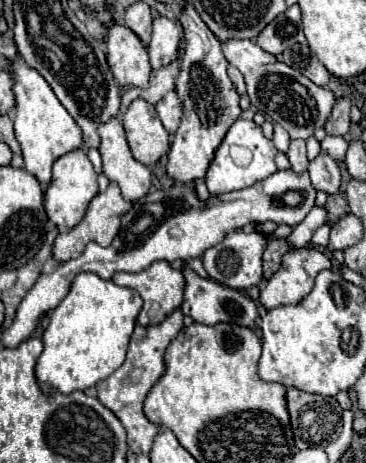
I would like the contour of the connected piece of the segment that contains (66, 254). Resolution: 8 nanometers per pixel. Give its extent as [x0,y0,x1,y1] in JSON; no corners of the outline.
[52,182,132,264]

